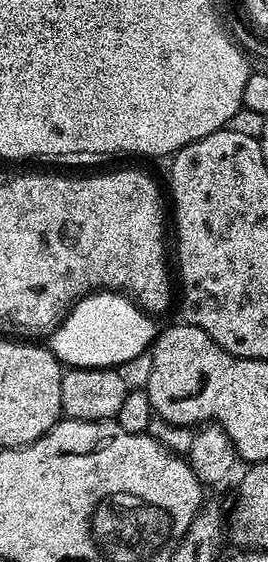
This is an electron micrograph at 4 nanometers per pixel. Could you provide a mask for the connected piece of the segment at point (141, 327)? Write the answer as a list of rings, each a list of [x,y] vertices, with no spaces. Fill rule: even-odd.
[[[94,292],[84,296],[72,306],[64,316],[64,320],[57,326],[50,336],[49,349],[54,353],[60,364],[67,367],[119,367],[143,354],[154,343],[159,327],[156,320],[140,310],[135,303],[118,292]]]

